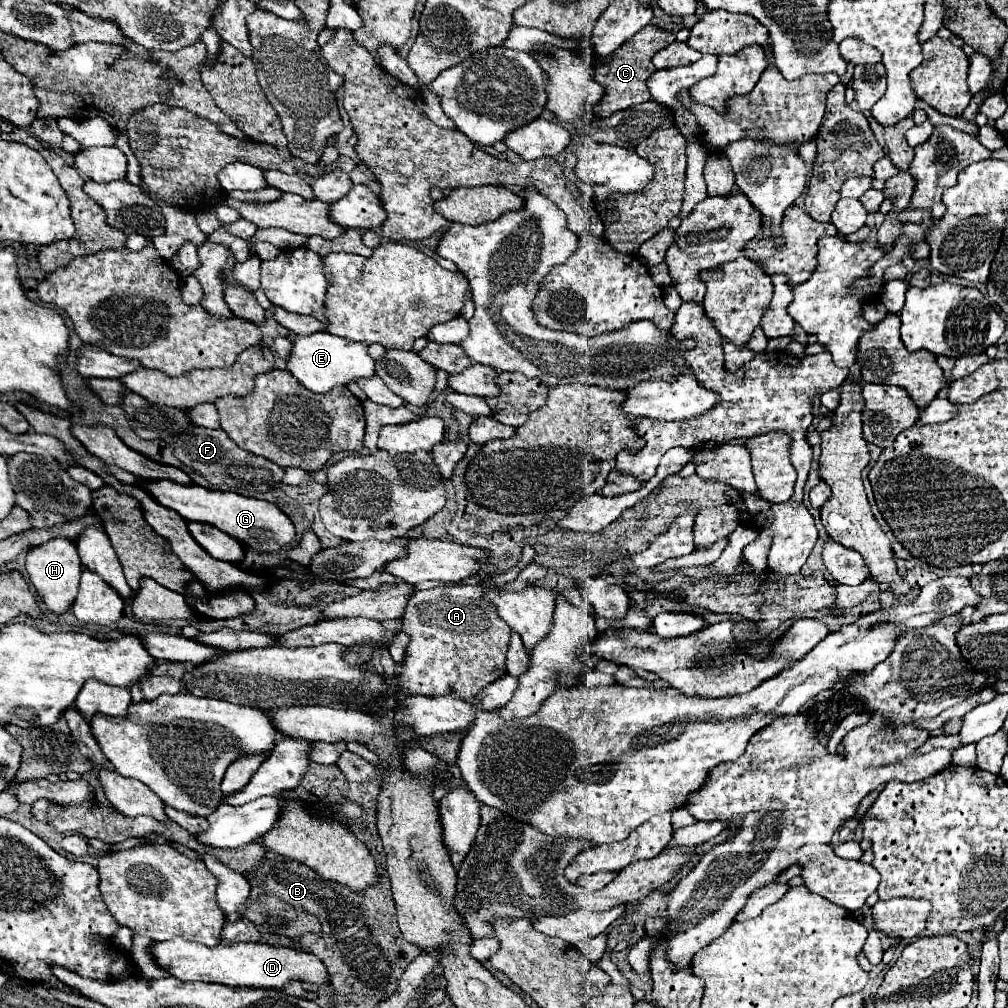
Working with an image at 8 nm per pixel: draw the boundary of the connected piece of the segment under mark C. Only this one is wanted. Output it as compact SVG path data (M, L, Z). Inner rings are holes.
M648 24L646 28L642 28L642 32L634 34L634 40L628 40L626 44L622 44L612 56L602 58L602 56L592 54L588 58L588 64L594 66L594 80L598 80L606 88L602 102L594 108L594 114L598 118L606 118L618 110L626 110L626 108L632 108L636 104L650 100L650 92L648 92L646 82L648 82L650 74L656 70L652 64L652 56L658 50L672 44L674 40L676 40L676 36L672 32L666 32L654 24Z

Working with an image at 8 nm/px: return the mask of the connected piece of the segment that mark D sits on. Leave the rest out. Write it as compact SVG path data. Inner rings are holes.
M172 938L166 942L154 942L152 956L158 966L184 982L216 982L246 988L284 988L290 982L300 980L316 986L330 986L330 978L322 960L312 956L312 952L302 952L298 948L270 946L260 942L232 942L208 948L200 942Z

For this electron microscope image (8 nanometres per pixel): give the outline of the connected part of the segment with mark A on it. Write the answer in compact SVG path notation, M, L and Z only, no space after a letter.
M446 586L446 588L432 588L432 590L418 590L406 606L402 622L402 632L410 636L410 646L406 652L406 660L402 662L398 678L398 686L408 694L456 694L466 702L474 702L474 696L490 682L498 680L506 674L504 654L508 648L510 626L498 616L498 608L486 600L484 586Z

